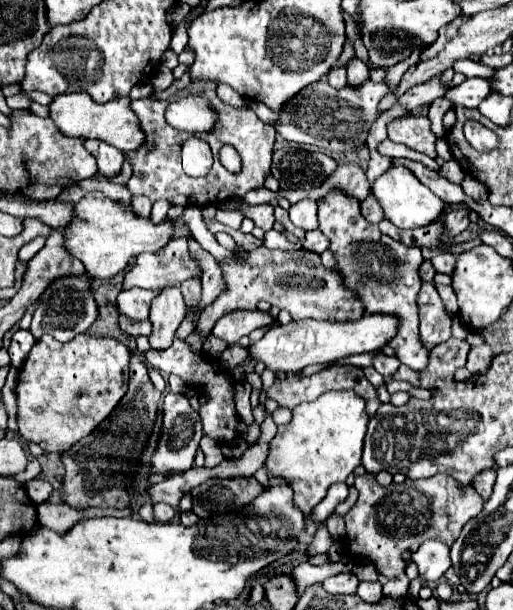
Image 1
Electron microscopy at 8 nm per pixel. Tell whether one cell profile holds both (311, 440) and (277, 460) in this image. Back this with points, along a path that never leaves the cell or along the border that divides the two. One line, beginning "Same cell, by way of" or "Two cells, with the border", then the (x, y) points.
Same cell, by way of (295, 450)

